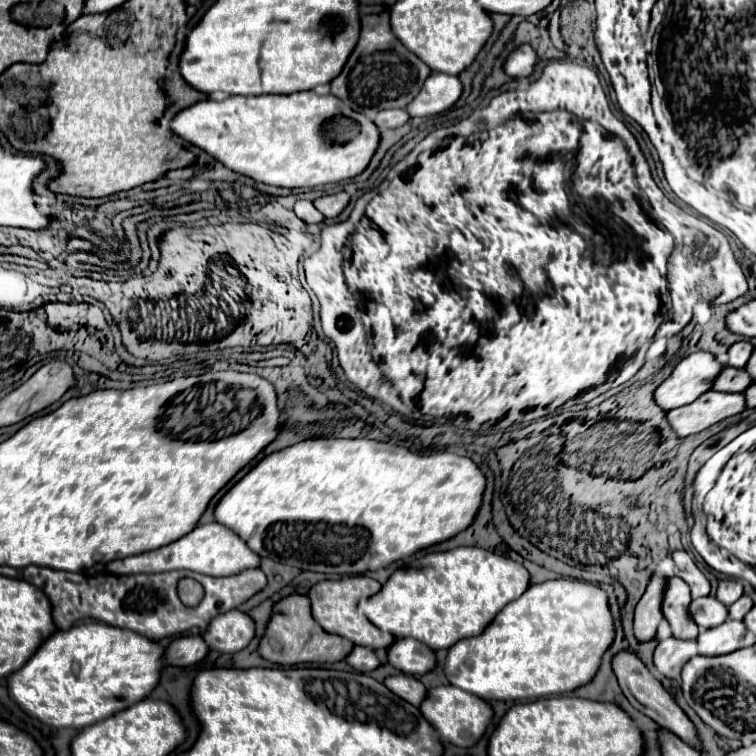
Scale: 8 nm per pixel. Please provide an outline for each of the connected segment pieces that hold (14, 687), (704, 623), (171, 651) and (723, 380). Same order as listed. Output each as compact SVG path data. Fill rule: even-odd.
M101 622L79 624L71 630L55 632L37 654L15 674L9 676L9 694L31 716L55 728L85 728L101 722L141 700L145 700L161 680L165 668L165 646L127 628Z
M705 596L705 598L693 600L689 606L689 612L695 618L697 626L705 630L705 628L715 628L723 624L727 620L729 608L723 602L719 602L715 596Z
M183 636L167 646L167 662L171 666L191 666L209 654L209 646L201 636Z
M727 368L715 380L715 390L721 390L721 392L743 392L743 390L747 390L751 386L751 382L753 382L753 378L751 378L751 374L747 374L747 370Z

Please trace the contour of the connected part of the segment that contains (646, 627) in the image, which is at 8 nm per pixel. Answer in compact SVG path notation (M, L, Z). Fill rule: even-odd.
M655 574L635 608L635 636L639 642L647 642L655 638L657 626L663 618L661 604L663 604L663 592L667 588L667 582L669 582L667 574Z

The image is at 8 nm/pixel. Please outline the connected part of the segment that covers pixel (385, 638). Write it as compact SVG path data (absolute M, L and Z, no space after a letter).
M349 576L349 578L343 578L343 580L325 580L325 582L319 582L319 584L315 584L309 590L309 598L311 598L311 604L313 604L315 620L327 632L339 634L339 636L351 640L357 646L367 646L367 648L373 648L373 650L379 650L379 648L387 650L387 648L393 646L395 636L379 630L377 626L373 626L357 610L359 602L363 598L369 598L369 596L377 594L379 590L381 590L381 584L377 580L373 580L373 578L369 578L369 576Z

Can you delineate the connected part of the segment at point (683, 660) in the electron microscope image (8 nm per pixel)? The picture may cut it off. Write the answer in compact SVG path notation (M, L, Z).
M667 638L661 640L655 648L655 666L661 674L667 678L681 676L681 668L697 654L697 640L679 640L679 638Z

